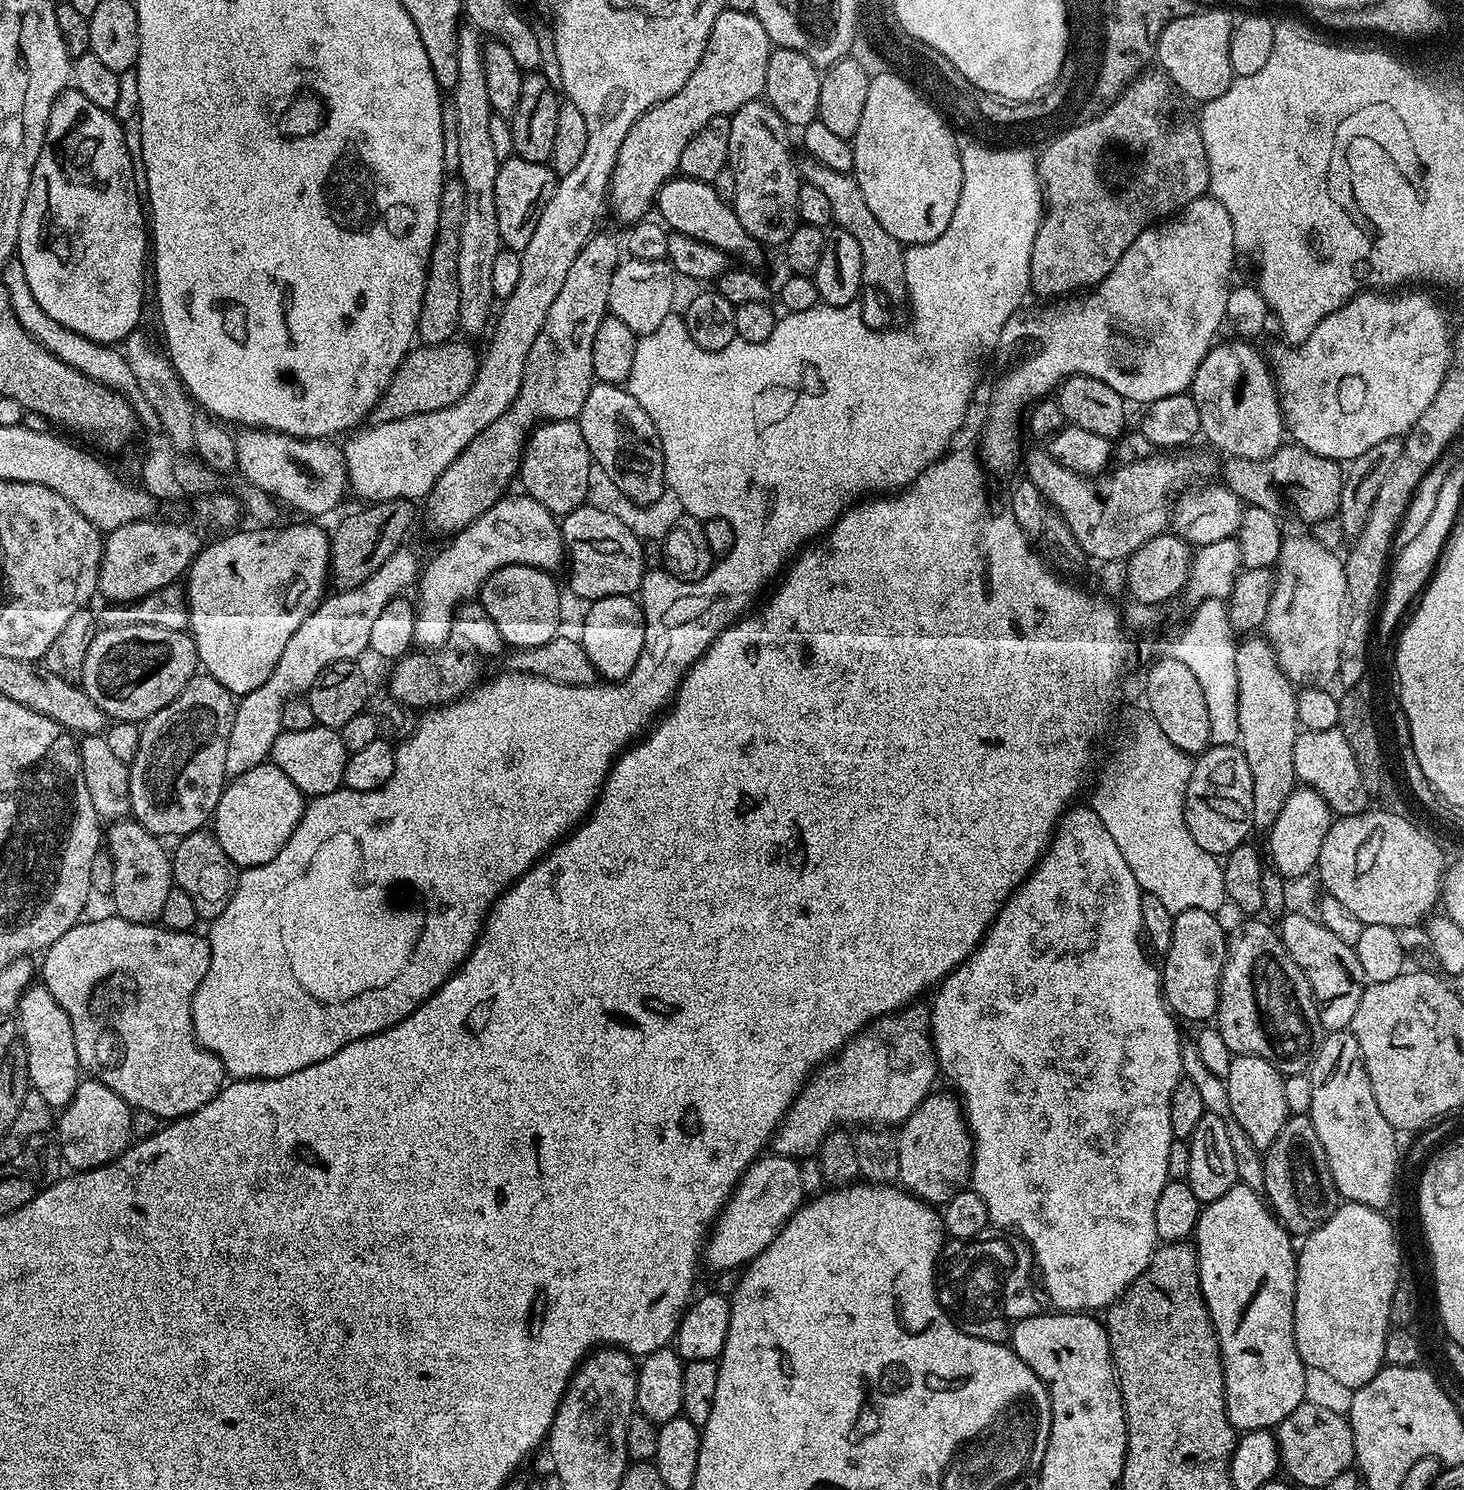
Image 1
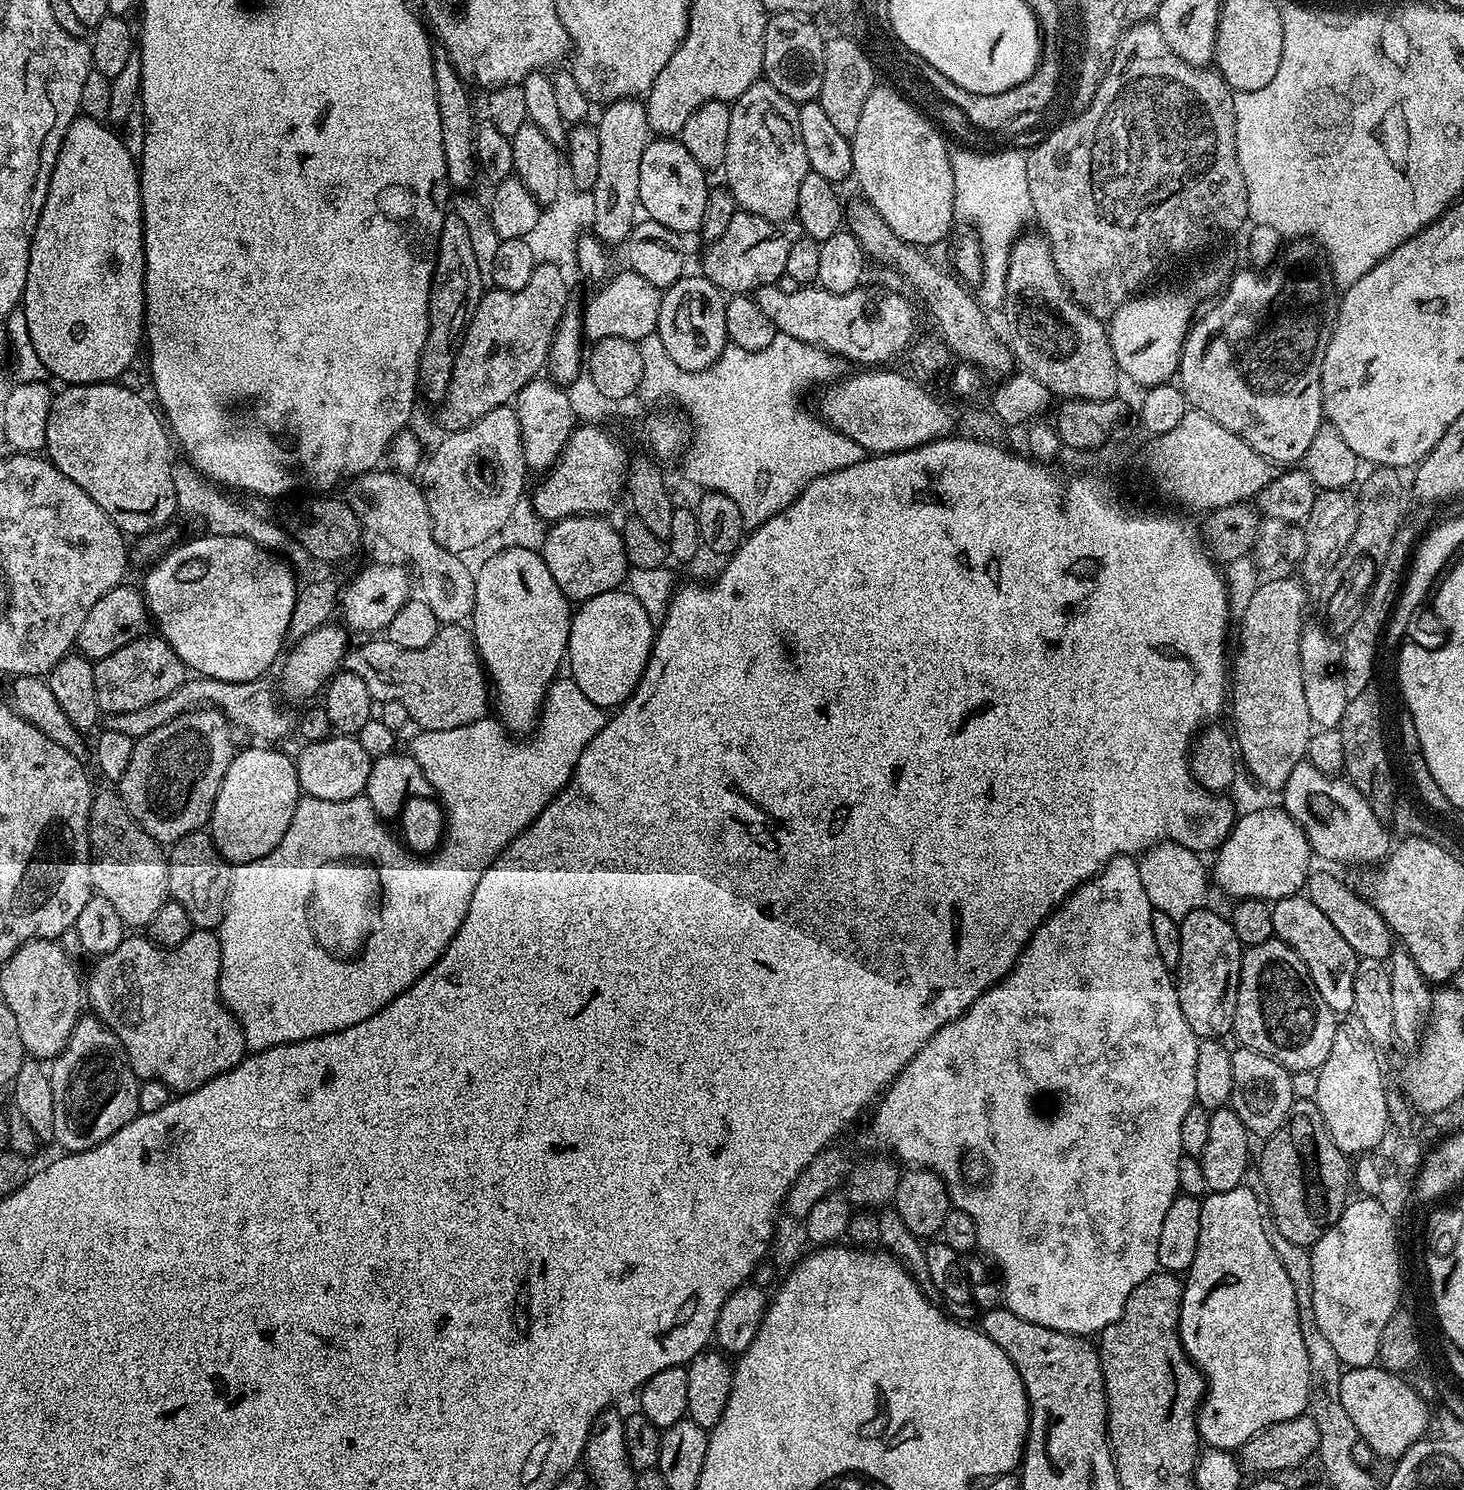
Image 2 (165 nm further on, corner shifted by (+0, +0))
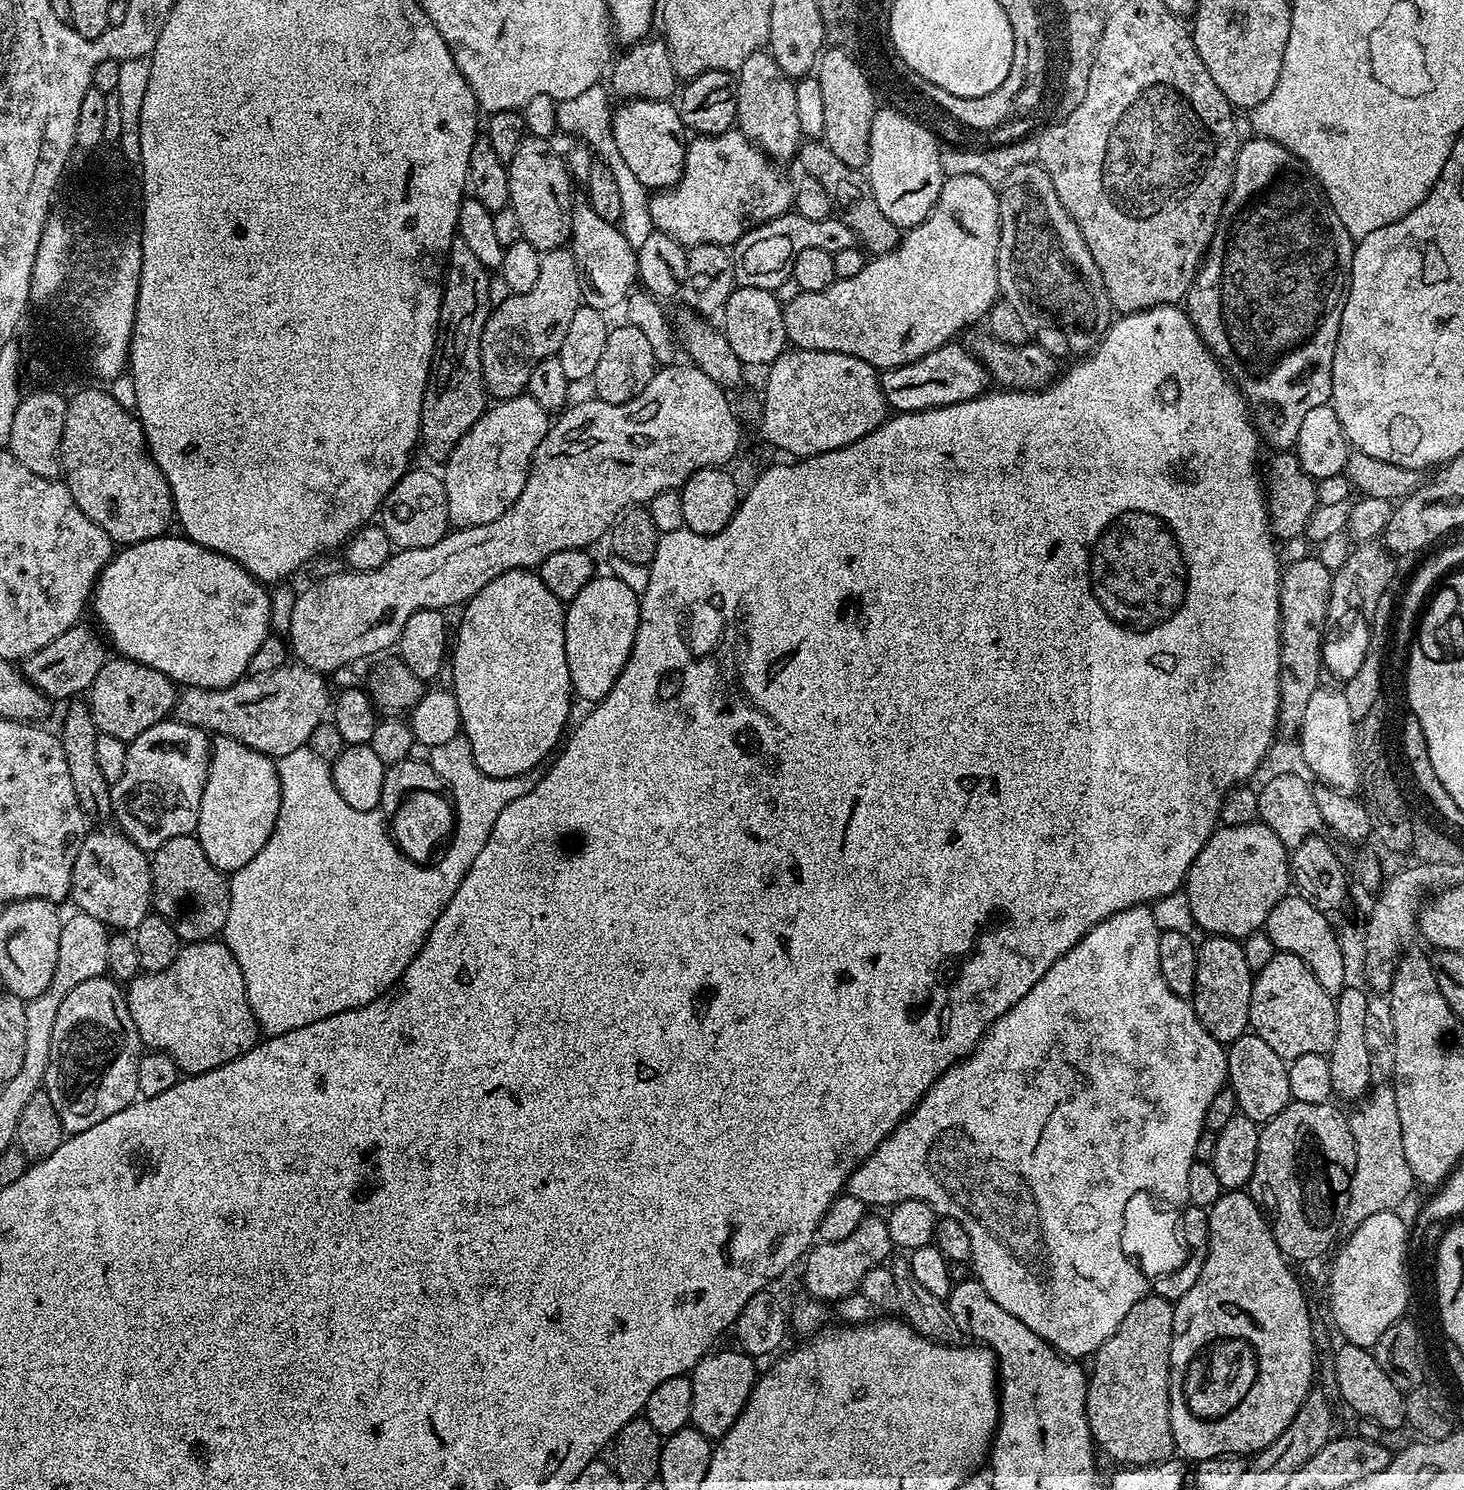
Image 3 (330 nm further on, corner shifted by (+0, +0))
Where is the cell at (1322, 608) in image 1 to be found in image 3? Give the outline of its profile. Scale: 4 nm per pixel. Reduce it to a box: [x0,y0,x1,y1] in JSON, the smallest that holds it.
[1298,686,1360,794]

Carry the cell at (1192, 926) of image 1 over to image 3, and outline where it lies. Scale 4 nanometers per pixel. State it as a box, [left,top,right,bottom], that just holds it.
[1190,935,1254,1044]

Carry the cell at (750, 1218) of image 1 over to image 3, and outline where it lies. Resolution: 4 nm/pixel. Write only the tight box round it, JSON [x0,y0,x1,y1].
[846,904,1228,1358]

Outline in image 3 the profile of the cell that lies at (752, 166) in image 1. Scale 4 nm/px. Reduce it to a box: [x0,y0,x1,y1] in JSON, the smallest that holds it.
[735,50,802,161]

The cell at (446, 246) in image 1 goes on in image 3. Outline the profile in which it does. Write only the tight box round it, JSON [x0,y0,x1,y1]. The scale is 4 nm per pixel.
[420,238,490,461]

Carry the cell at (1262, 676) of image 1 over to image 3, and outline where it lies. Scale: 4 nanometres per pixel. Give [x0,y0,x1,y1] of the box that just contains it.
[1280,555,1332,737]

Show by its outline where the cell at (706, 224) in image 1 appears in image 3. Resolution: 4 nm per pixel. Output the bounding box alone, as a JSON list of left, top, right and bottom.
[612,100,686,190]

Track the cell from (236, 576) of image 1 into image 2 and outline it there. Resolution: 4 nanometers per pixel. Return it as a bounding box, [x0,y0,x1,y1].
[142,534,298,682]

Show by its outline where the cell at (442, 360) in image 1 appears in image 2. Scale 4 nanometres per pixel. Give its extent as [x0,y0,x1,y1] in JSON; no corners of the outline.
[435,263,569,433]

